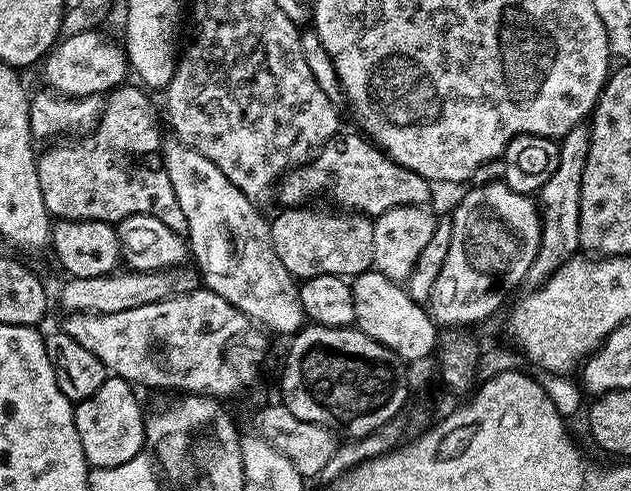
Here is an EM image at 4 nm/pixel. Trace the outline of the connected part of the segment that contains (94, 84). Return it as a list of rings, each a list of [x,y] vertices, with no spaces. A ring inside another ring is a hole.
[[[101,30],[79,33],[67,39],[59,38],[50,48],[50,54],[44,60],[46,66],[46,83],[49,90],[68,95],[71,99],[89,95],[105,96],[127,82],[128,56],[121,42],[113,43],[102,36]]]

